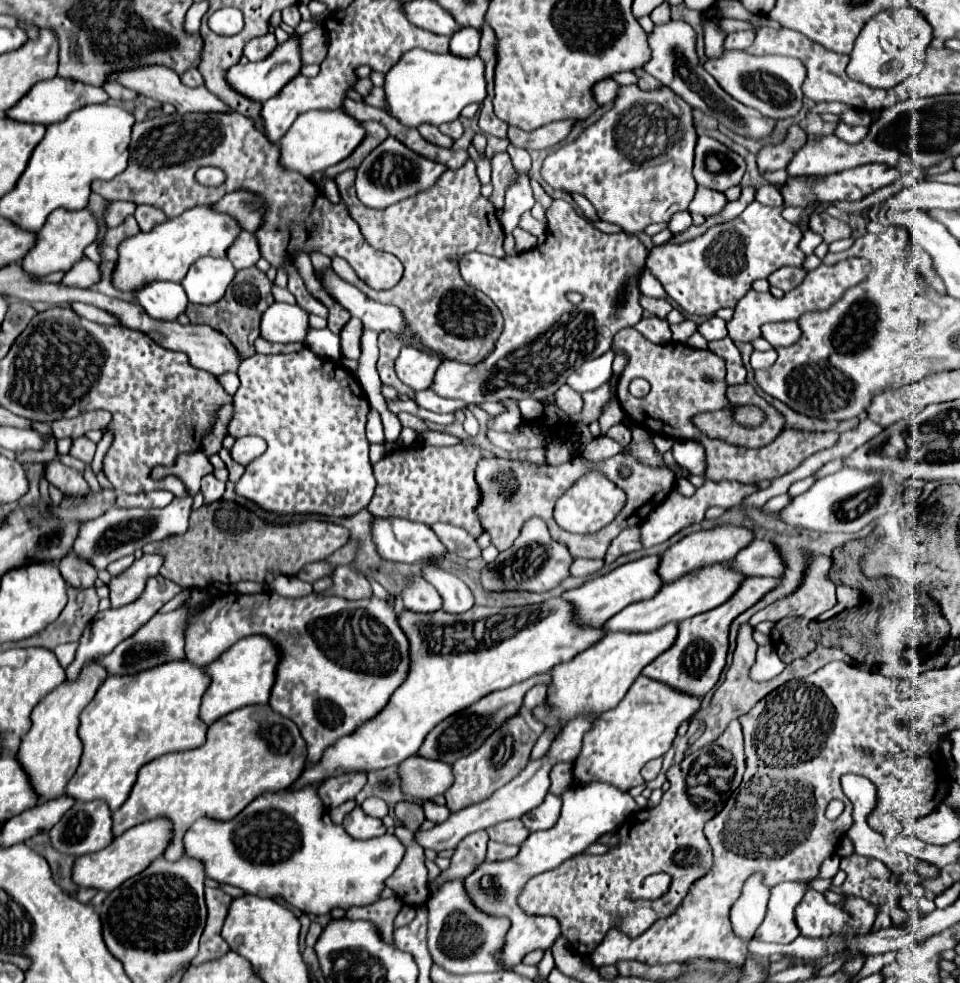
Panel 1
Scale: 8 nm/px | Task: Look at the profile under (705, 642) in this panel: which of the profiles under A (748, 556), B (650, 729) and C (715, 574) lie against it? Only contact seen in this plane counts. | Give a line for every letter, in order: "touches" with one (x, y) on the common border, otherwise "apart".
A: touches (761, 576)
B: touches (670, 687)
C: touches (716, 605)

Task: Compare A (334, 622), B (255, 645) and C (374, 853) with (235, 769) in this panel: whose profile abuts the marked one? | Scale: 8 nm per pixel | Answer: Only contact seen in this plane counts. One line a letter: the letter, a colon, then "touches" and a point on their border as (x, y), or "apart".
A: touches (295, 725)
B: touches (237, 709)
C: touches (225, 821)

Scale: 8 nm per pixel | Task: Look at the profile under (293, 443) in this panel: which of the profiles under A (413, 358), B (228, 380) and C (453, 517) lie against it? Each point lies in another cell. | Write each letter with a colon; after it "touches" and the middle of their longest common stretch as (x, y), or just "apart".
A: apart
B: touches (239, 384)
C: touches (374, 487)

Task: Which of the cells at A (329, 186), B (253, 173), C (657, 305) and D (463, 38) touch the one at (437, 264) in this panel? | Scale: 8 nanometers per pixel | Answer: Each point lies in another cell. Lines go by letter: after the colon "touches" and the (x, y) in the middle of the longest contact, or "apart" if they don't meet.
A: touches (337, 189)
B: touches (373, 247)
C: apart
D: apart

